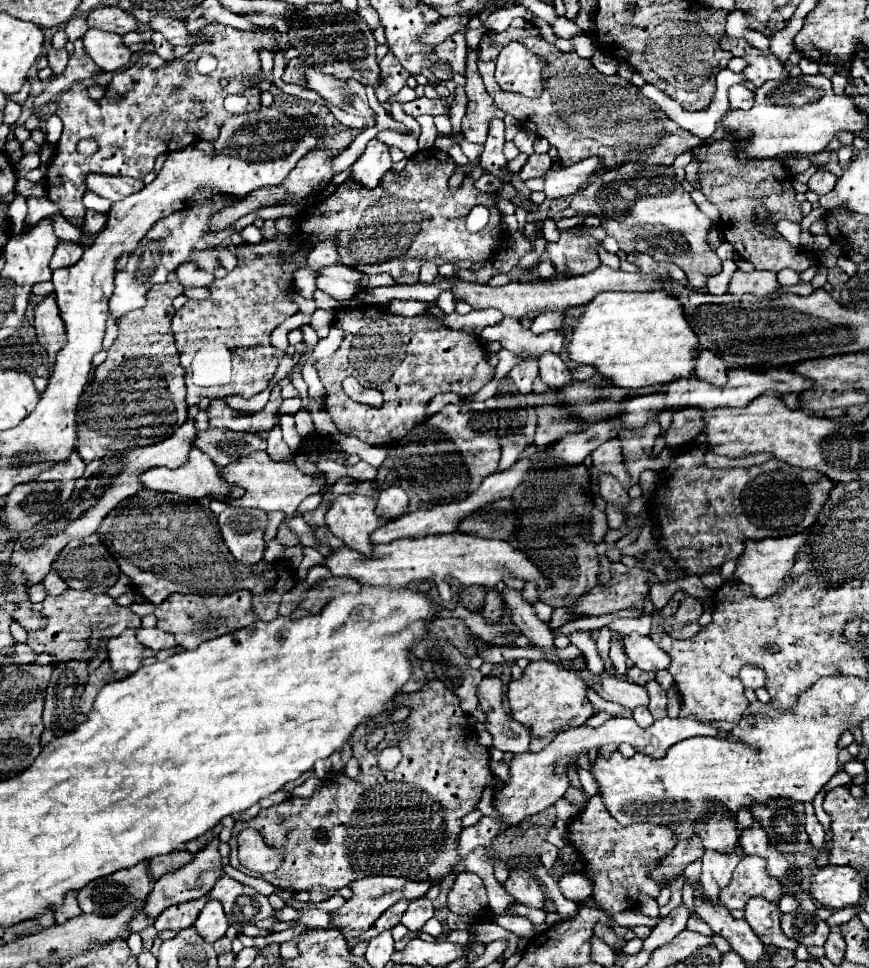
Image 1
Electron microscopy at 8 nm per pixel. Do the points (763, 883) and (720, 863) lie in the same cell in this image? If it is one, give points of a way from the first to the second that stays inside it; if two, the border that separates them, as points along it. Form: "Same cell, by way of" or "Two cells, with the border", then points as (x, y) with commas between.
Two cells, with the border (720, 903), (719, 894), (724, 887), (729, 886), (731, 883), (733, 870), (735, 870), (744, 855)

